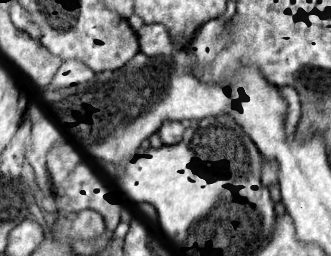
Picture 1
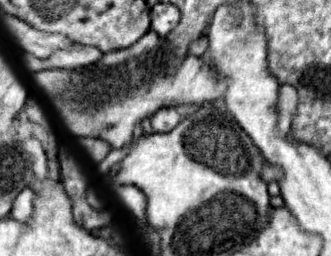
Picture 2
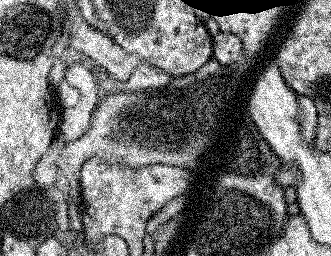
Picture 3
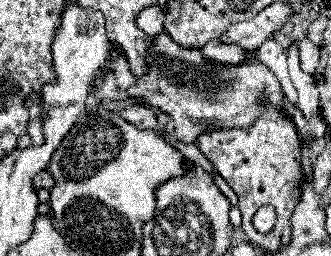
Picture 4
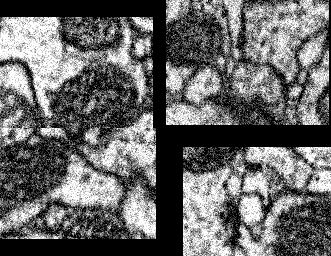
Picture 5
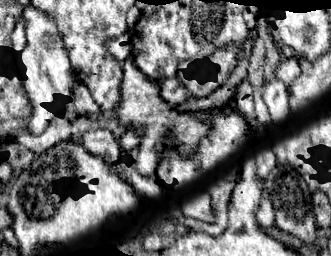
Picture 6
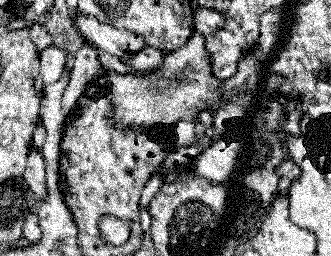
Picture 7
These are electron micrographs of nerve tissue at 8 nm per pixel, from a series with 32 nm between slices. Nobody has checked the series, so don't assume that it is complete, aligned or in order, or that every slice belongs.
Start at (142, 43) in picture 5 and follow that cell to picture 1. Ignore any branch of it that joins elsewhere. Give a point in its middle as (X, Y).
(270, 175)

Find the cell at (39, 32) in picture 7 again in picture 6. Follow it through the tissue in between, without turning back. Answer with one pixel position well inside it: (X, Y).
(288, 68)

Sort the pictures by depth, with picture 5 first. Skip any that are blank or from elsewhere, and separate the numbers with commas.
5, 1, 3, 2, 4, 7, 6

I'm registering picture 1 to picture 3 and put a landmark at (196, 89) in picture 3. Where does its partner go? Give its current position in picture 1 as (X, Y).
(127, 82)

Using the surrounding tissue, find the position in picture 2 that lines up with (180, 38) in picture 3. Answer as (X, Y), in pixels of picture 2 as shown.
(114, 13)

